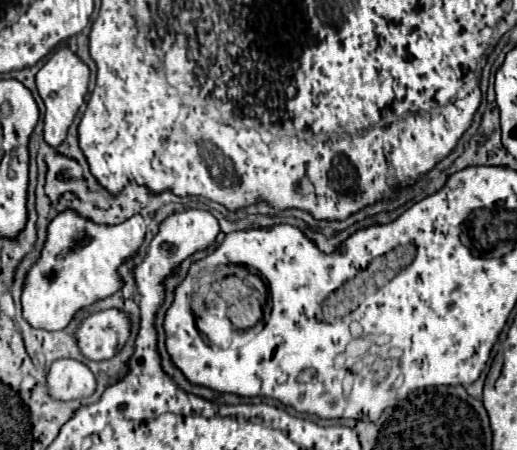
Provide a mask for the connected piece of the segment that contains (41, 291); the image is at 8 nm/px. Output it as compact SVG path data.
M76 211L60 213L48 225L48 239L40 259L28 271L22 291L24 319L38 329L58 331L64 329L74 315L122 289L124 281L118 275L120 265L132 259L142 247L146 235L146 221L140 215L120 225L96 225Z

